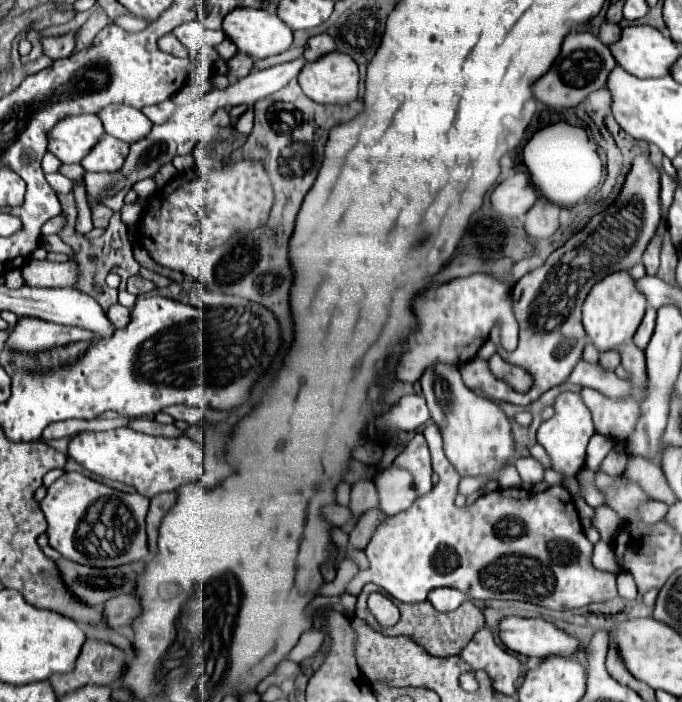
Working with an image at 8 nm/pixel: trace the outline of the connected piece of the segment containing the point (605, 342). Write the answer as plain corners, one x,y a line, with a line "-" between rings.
613,272
591,288
583,304
583,326
587,332
587,340
595,344
599,352
611,350
621,342
633,338
635,330
643,320
643,314
645,314
645,296
637,290
635,280
629,276
629,272

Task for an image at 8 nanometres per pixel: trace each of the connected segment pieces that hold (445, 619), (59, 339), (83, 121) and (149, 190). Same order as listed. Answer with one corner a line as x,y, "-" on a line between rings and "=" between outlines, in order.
365,584
363,586
363,590
359,594
359,600
357,600
355,616
361,618
361,620
365,620
367,624
371,624
377,632
381,632
385,636
399,636
399,634
411,636
417,644
421,644
429,654
435,654
435,656
455,656
455,654
459,654
467,646
467,642
473,638
473,634
485,626
483,612
473,602
465,602
457,610
447,612
447,614
437,612
429,602
419,602
419,604
395,602
397,608
399,608
399,612
401,612
401,620
395,626
391,626
391,628
383,628
383,626
379,626
379,622
373,618
373,614
367,608
367,598
375,590
381,590
381,588
377,588
375,584
=
19,318
17,326
11,330
7,346
17,352
39,352
61,344
71,344
77,340
93,340
93,338
95,334
83,328
61,326
51,322
33,322
33,318
=
95,114
67,116
51,128
47,150
53,152
63,164
75,164
81,162
103,132
101,120
=
153,178
141,180
141,182
137,182
137,184
133,186
133,190
137,192
137,196
139,196
139,198
147,198
149,194
153,194
153,192
155,192
155,180
153,180

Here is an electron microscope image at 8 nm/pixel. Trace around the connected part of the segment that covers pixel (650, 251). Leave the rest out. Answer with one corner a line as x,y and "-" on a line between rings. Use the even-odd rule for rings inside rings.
655,236
649,242
649,246
647,246
645,254
643,254
643,264
645,264
649,276
655,276
657,274
657,268
659,268
659,250
661,250
661,238

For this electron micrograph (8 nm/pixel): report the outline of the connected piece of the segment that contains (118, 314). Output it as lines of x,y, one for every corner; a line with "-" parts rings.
113,304
109,310
107,310
107,318
109,322
113,324
113,328
123,328
127,322
129,322
129,308
121,306
121,304

